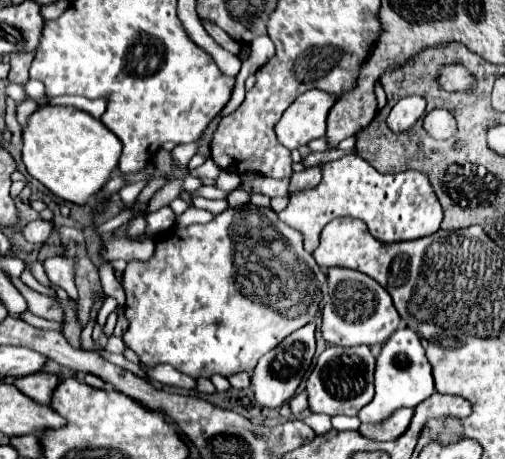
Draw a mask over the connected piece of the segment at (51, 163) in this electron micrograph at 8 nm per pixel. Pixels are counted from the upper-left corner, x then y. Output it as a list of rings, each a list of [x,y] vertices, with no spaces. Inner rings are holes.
[[[40,106],[22,132],[22,162],[32,178],[44,184],[62,200],[86,204],[110,178],[118,166],[122,144],[120,140],[88,112],[70,106]]]

